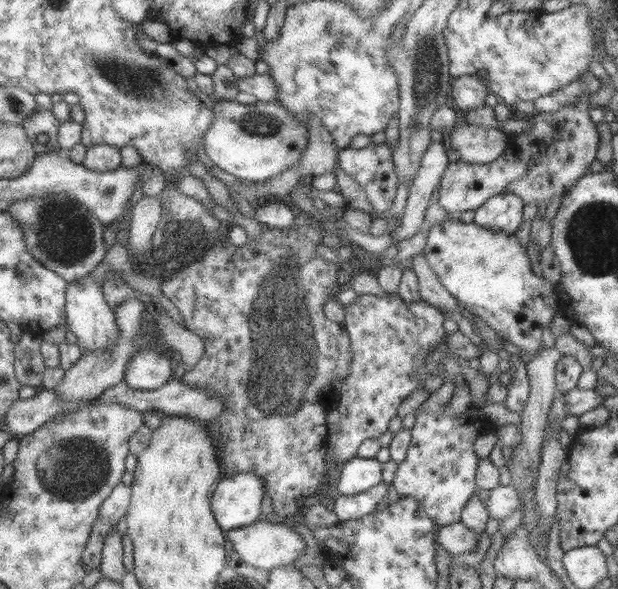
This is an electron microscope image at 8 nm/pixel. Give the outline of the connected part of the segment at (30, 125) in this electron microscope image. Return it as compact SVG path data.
M38 106L30 117L23 126L32 141L36 141L40 156L60 150L59 129L63 121L52 110L42 106Z

